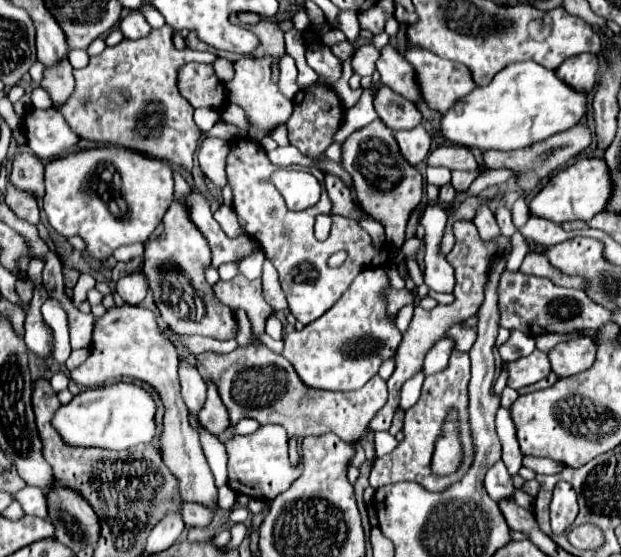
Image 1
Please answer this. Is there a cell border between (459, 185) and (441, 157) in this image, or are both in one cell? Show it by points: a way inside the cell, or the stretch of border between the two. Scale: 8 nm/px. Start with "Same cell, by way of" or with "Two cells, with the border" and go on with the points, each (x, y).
Two cells, with the border (451, 172), (460, 170), (475, 173), (479, 171)

